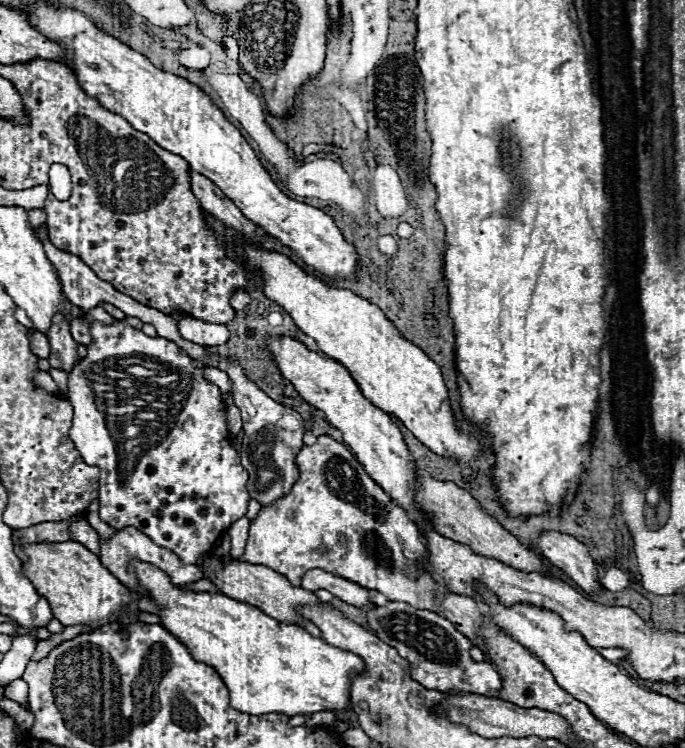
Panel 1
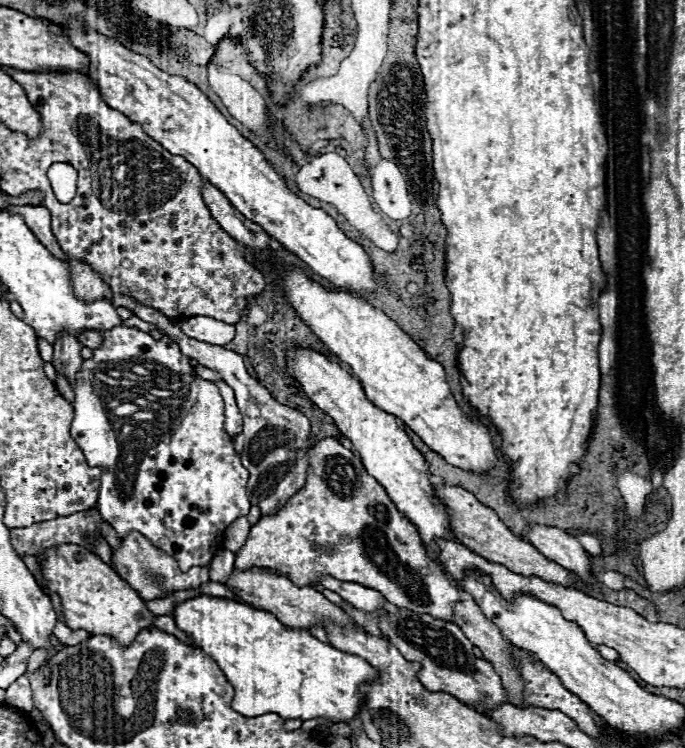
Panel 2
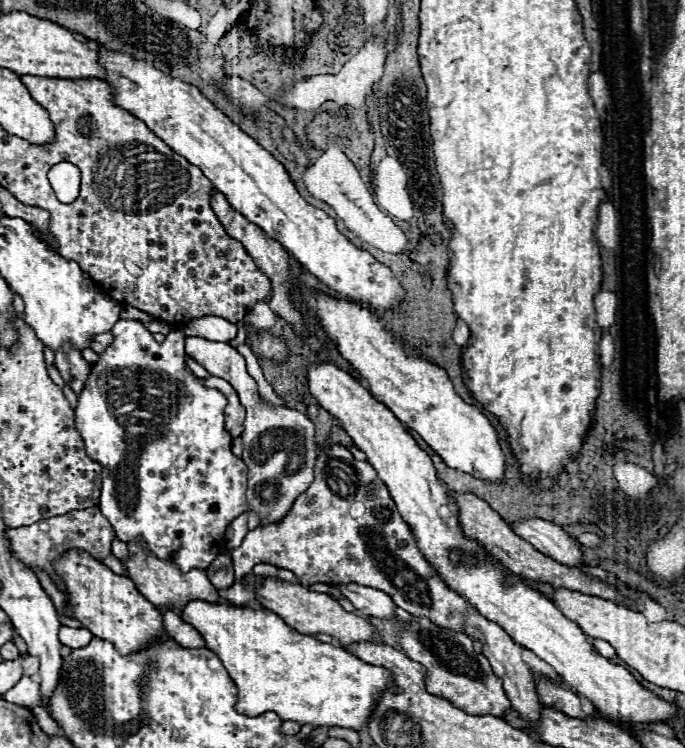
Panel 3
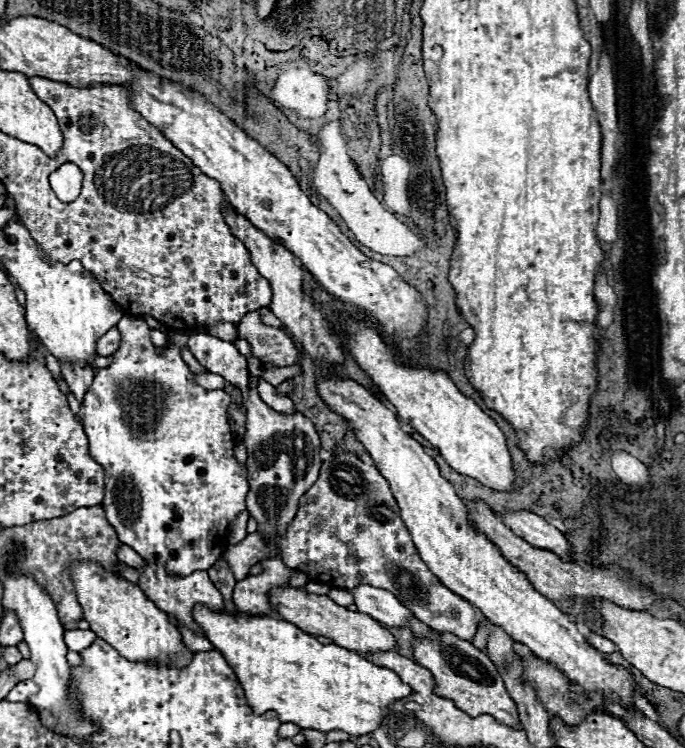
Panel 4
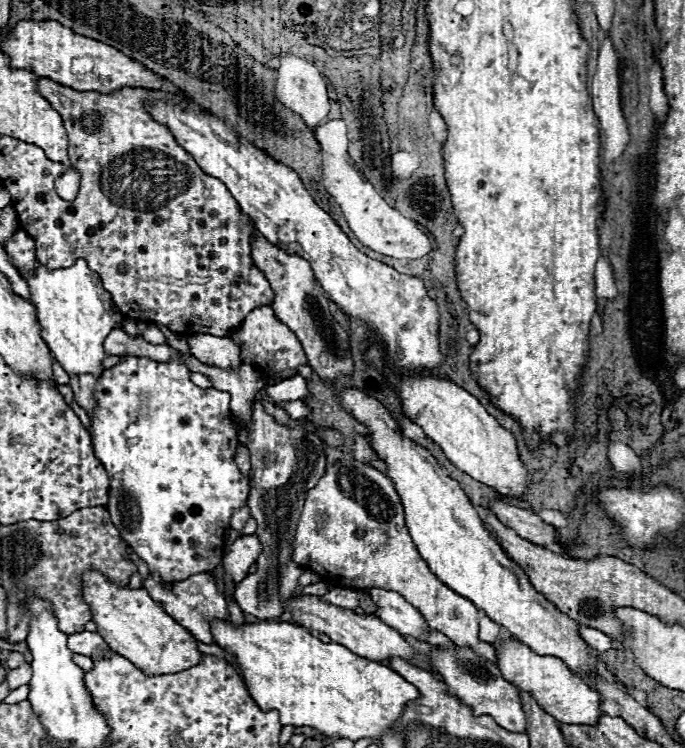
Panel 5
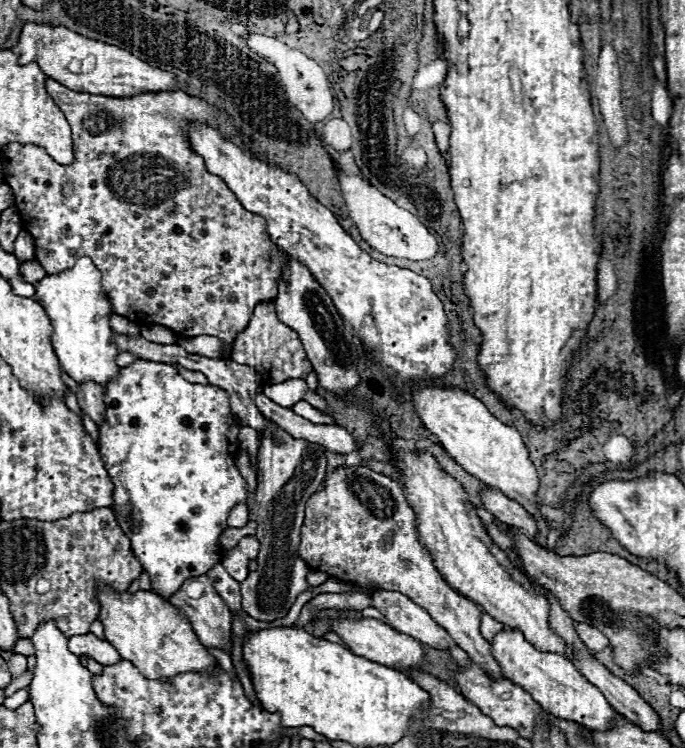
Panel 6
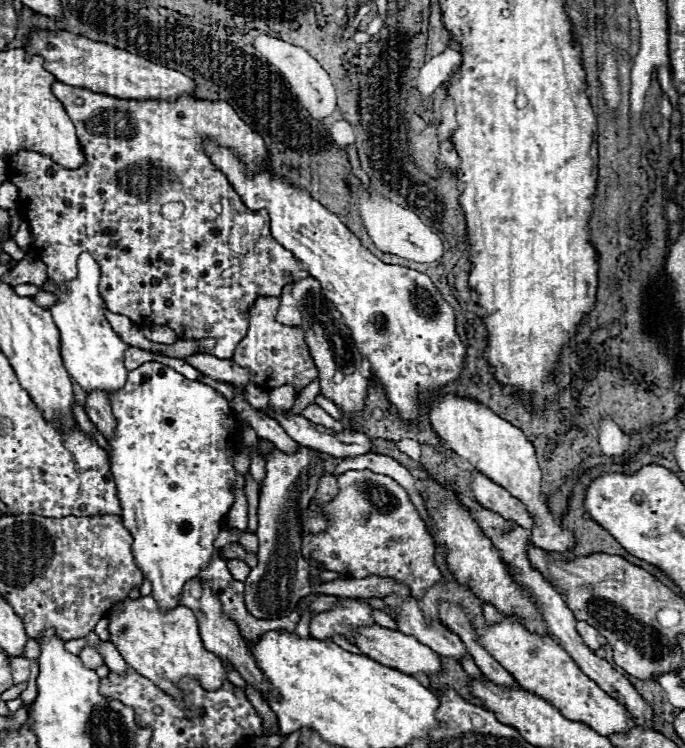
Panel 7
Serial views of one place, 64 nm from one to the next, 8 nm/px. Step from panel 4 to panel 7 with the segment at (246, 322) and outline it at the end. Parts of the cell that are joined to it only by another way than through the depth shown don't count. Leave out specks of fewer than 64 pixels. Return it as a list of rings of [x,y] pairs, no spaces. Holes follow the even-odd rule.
[[[274,296],[258,298],[254,302],[252,312],[250,312],[248,332],[236,346],[232,360],[244,368],[250,368],[252,382],[264,390],[272,390],[284,384],[304,388],[314,378],[318,378],[318,370],[304,342],[304,332],[292,326],[284,326],[274,320],[278,312],[278,304],[280,304],[280,298],[274,298]]]

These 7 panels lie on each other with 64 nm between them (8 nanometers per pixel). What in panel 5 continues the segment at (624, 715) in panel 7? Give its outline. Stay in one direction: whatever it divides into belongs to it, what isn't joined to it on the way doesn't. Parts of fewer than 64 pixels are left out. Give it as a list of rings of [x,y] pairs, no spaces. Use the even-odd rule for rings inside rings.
[[[498,640],[498,668],[506,680],[510,680],[520,690],[532,692],[536,702],[562,724],[596,724],[604,714],[600,710],[600,696],[594,688],[574,676],[568,666],[554,656],[538,656],[526,644],[512,640]]]

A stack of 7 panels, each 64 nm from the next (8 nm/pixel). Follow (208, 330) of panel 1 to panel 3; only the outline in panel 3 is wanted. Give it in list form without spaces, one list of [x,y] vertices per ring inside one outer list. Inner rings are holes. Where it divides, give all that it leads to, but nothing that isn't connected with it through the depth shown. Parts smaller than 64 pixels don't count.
[[[204,316],[198,320],[190,320],[184,326],[186,336],[200,336],[212,342],[230,342],[236,338],[236,324],[230,324],[228,320],[216,318],[216,316]]]

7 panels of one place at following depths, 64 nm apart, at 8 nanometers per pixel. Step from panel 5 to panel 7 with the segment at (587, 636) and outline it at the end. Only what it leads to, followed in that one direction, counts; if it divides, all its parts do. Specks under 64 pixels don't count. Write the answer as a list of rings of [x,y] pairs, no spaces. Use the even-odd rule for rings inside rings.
[[[578,622],[578,624],[576,624],[576,630],[578,630],[578,634],[580,634],[582,640],[584,640],[584,644],[586,644],[590,650],[598,650],[598,648],[604,644],[600,632],[598,632],[594,626],[590,626],[590,624],[586,624],[586,622]]]

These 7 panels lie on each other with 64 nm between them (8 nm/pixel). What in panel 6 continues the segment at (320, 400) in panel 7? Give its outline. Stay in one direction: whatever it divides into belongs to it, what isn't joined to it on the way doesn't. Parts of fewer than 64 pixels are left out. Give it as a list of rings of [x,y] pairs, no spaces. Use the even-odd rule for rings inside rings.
[[[286,380],[280,384],[272,384],[272,386],[264,386],[262,390],[272,402],[290,408],[292,404],[296,404],[298,400],[306,400],[312,406],[316,406],[318,410],[328,410],[328,404],[324,402],[322,396],[318,396],[316,392],[310,392],[306,386],[306,380]]]

